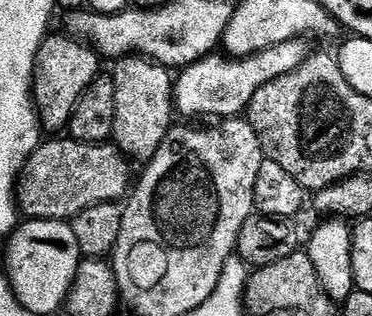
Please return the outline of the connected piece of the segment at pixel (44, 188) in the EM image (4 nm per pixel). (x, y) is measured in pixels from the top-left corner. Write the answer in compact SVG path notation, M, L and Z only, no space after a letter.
M61 137L65 138L59 139L58 142L42 141L36 152L29 157L28 164L21 172L17 183L17 205L20 213L26 219L42 218L56 222L72 220L89 208L120 203L130 193L135 174L129 171L130 159L122 154L116 145L99 142L74 142L72 137Z

